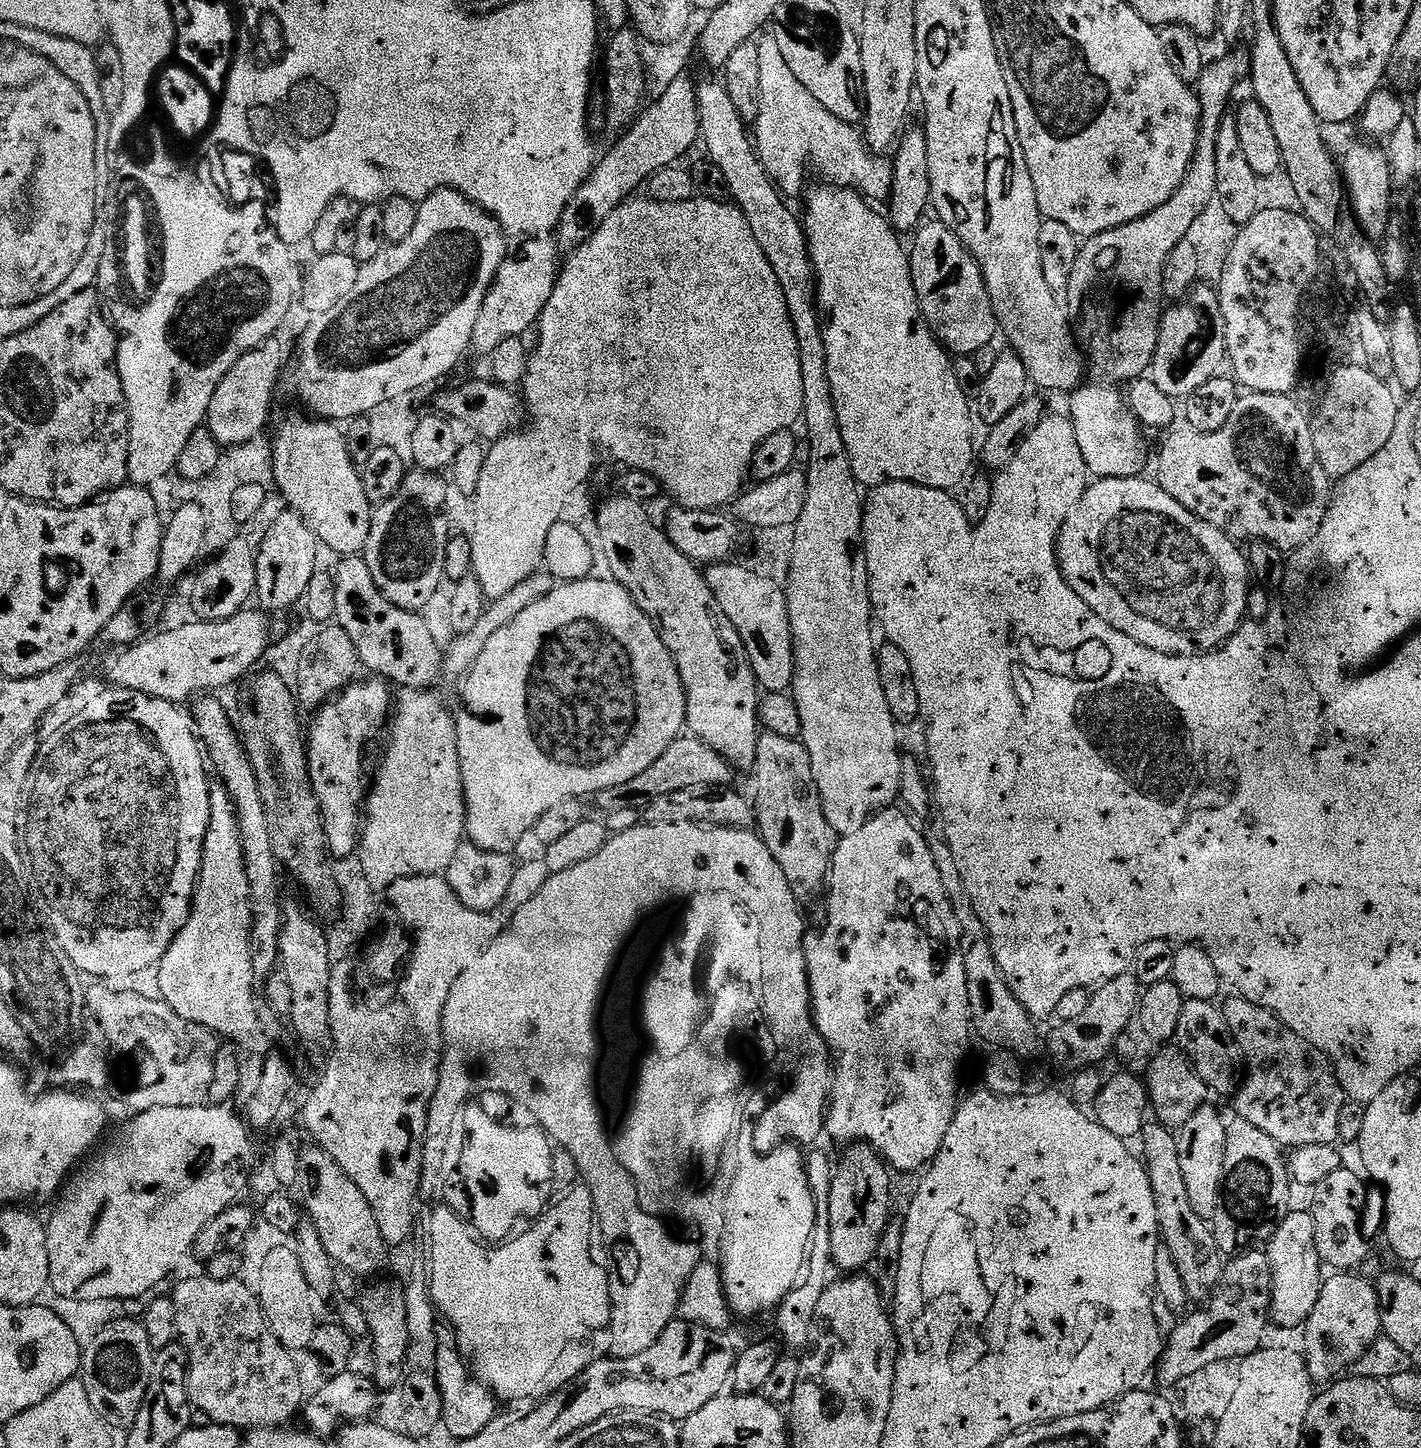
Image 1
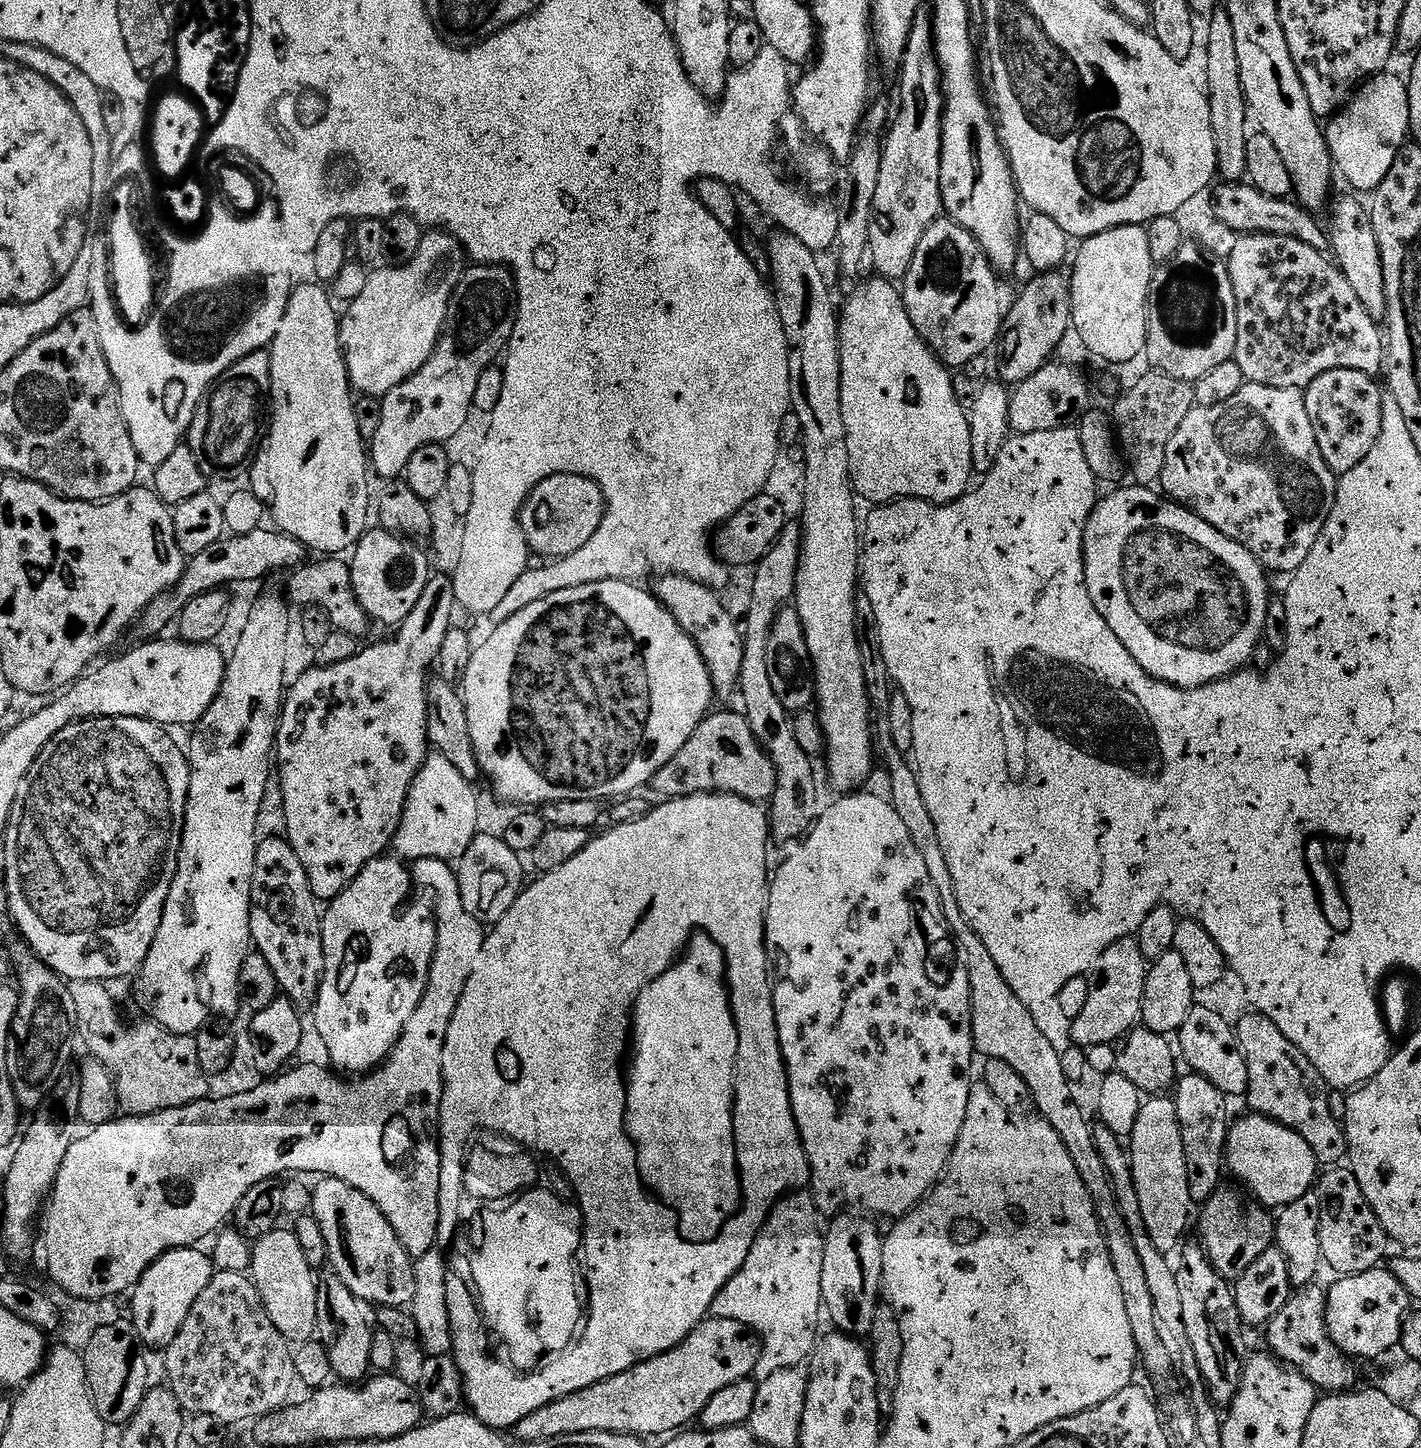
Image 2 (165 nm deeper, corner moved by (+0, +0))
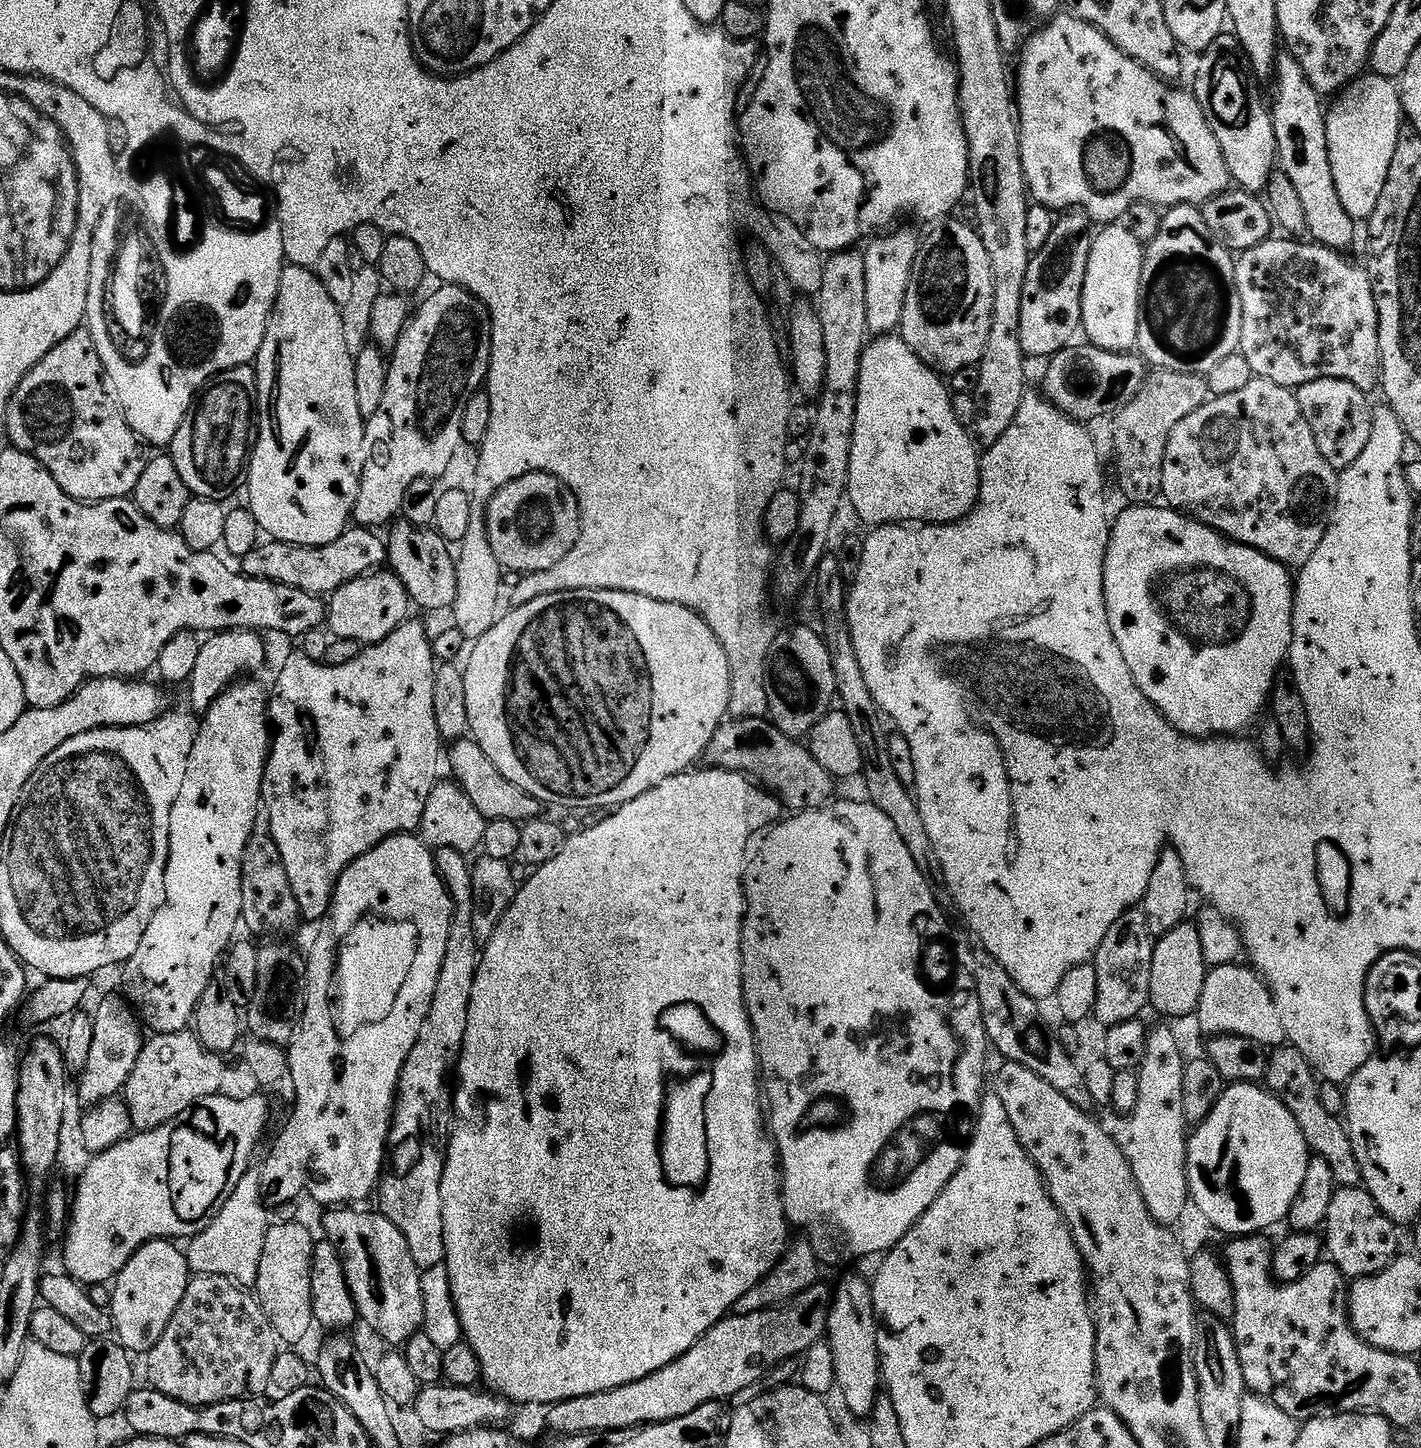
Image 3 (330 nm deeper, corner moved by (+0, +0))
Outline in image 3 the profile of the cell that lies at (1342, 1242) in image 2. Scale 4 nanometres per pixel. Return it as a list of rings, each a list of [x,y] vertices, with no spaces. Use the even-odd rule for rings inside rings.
[[[1337,1187],[1334,1198],[1330,1202],[1330,1210],[1326,1221],[1326,1256],[1336,1265],[1345,1278],[1373,1276],[1387,1268],[1398,1255],[1396,1247],[1400,1244],[1397,1225],[1374,1202],[1367,1188]]]

